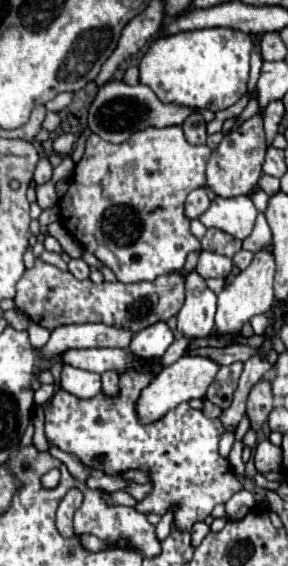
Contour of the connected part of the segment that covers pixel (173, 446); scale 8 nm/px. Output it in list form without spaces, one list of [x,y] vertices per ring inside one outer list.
[[[135,371],[123,373],[121,383],[119,383],[119,395],[115,399],[109,399],[103,393],[93,399],[77,399],[75,395],[59,389],[49,401],[49,405],[45,407],[45,435],[47,435],[49,445],[75,455],[85,465],[89,467],[95,465],[103,473],[109,473],[109,475],[117,475],[121,471],[131,471],[131,469],[147,469],[151,473],[153,491],[143,501],[139,501],[137,511],[163,515],[165,511],[171,509],[171,505],[177,505],[175,527],[189,531],[193,523],[203,521],[207,515],[211,515],[215,505],[227,503],[233,497],[233,493],[241,491],[241,483],[231,471],[229,461],[217,453],[219,437],[225,431],[219,419],[207,419],[201,411],[195,411],[185,403],[171,409],[163,419],[155,423],[149,423],[149,425],[139,423],[137,413],[135,413],[137,393],[141,393],[141,389],[147,387],[151,379],[153,375],[145,375],[145,373],[135,373]]]

